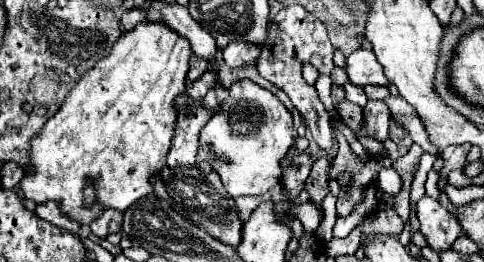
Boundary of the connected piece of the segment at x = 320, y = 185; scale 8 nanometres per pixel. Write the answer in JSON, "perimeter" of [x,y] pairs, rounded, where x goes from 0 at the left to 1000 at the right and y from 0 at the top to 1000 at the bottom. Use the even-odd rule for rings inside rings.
{"perimeter":[[[676,595],[659,603],[659,611],[647,626],[643,664],[638,664],[634,695],[630,695],[630,725],[638,733],[643,771],[647,771],[655,794],[663,794],[667,756],[680,740],[680,649],[684,649],[684,634],[688,634],[688,611],[684,611],[684,603],[676,603]]]}

